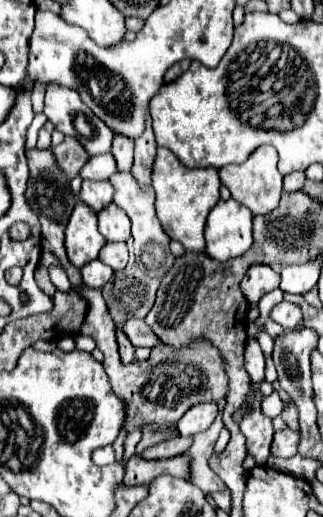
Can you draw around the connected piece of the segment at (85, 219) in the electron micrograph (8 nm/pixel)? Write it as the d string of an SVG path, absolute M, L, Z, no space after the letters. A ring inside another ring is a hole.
M78 202L66 226L66 254L76 268L96 260L98 252L106 244L106 238L98 232L96 224L96 212L84 202Z

